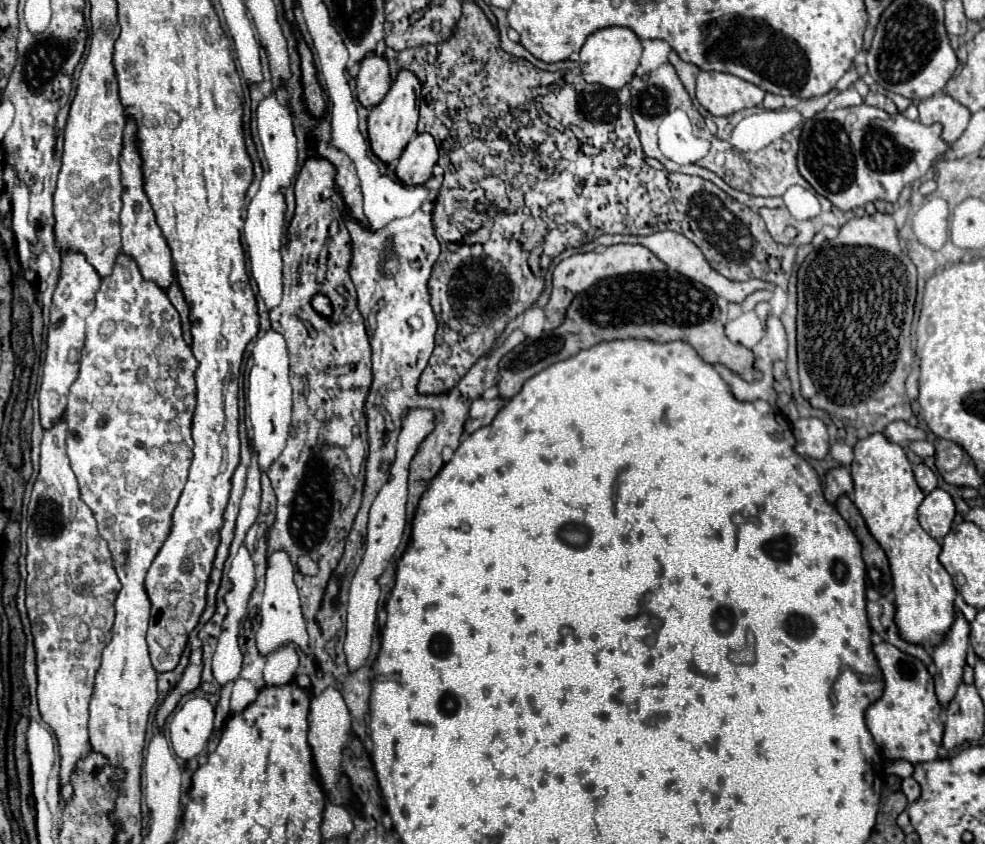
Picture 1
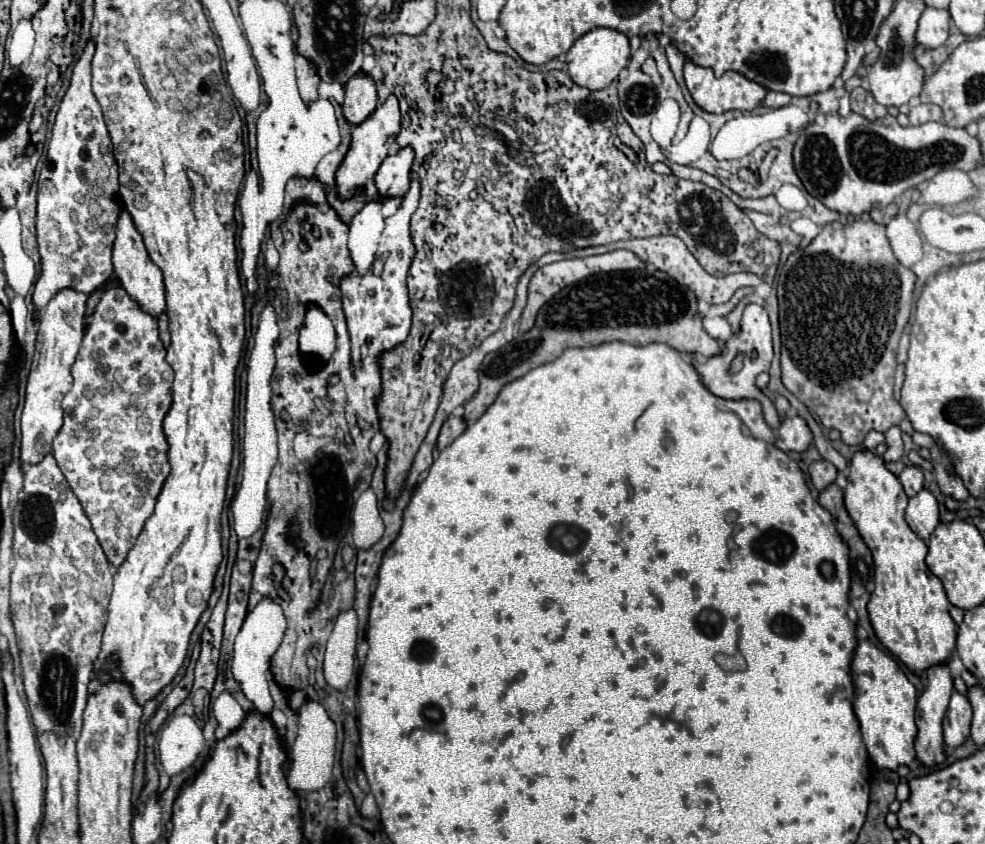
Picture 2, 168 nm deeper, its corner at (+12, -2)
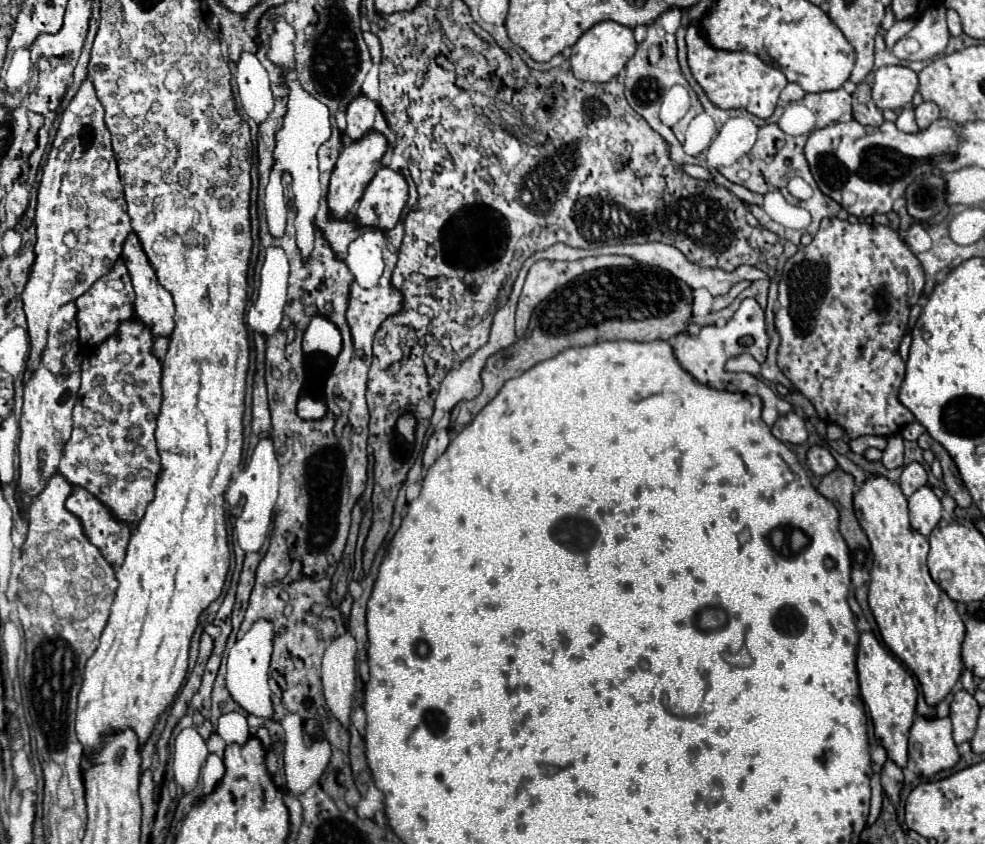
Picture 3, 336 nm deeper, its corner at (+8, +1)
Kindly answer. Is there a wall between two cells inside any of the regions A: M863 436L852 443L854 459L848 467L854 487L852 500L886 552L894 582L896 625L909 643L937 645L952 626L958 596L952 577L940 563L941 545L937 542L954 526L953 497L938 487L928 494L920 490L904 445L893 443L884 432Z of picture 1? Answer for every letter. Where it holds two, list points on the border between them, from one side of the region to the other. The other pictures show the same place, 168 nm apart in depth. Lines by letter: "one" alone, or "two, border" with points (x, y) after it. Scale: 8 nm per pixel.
A: two, border (925, 494), (917, 507), (917, 518), (919, 524), (937, 540)

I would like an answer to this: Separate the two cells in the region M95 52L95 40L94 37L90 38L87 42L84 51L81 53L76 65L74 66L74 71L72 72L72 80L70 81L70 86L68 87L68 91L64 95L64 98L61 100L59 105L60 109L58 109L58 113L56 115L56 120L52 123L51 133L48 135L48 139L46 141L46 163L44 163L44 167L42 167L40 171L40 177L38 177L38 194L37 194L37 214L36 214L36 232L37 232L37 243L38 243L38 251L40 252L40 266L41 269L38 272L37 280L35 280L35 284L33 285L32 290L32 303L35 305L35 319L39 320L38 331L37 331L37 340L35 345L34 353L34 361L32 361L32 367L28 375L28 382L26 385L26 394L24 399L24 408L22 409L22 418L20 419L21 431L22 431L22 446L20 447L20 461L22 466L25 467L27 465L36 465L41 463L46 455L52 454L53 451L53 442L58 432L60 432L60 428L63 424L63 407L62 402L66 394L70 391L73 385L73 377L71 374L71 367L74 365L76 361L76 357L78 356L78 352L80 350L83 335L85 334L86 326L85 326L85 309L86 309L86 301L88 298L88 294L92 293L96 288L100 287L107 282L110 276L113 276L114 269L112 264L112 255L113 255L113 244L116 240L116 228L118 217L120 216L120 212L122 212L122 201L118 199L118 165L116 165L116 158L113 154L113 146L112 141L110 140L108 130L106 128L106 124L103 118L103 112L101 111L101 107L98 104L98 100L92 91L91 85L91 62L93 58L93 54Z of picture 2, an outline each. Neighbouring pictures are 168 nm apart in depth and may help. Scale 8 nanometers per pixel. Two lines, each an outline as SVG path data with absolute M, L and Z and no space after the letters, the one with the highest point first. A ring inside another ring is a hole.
M94 37L87 42L68 91L61 100L46 141L46 163L38 177L36 232L40 266L33 285L35 319L62 289L89 294L113 276L113 244L122 201L118 199L118 165L103 112L92 91Z
M62 289L53 297L46 307L43 307L40 313L39 325L37 331L37 340L35 345L34 361L28 375L26 385L26 394L24 399L24 408L22 409L22 418L20 419L22 431L22 446L20 447L20 461L22 466L36 465L41 463L46 455L52 454L53 442L63 424L62 402L66 394L73 385L71 367L76 361L80 350L83 335L85 334L85 309L88 294L76 291L74 289Z

